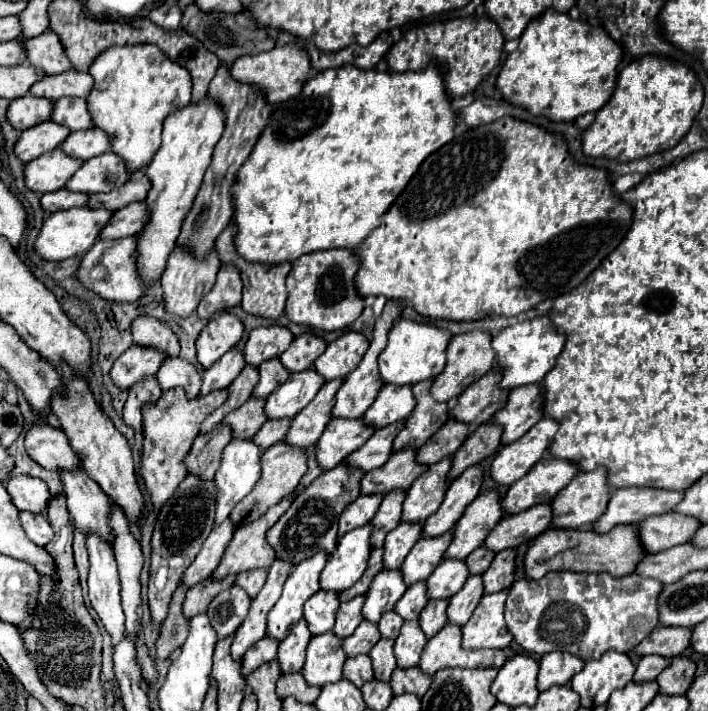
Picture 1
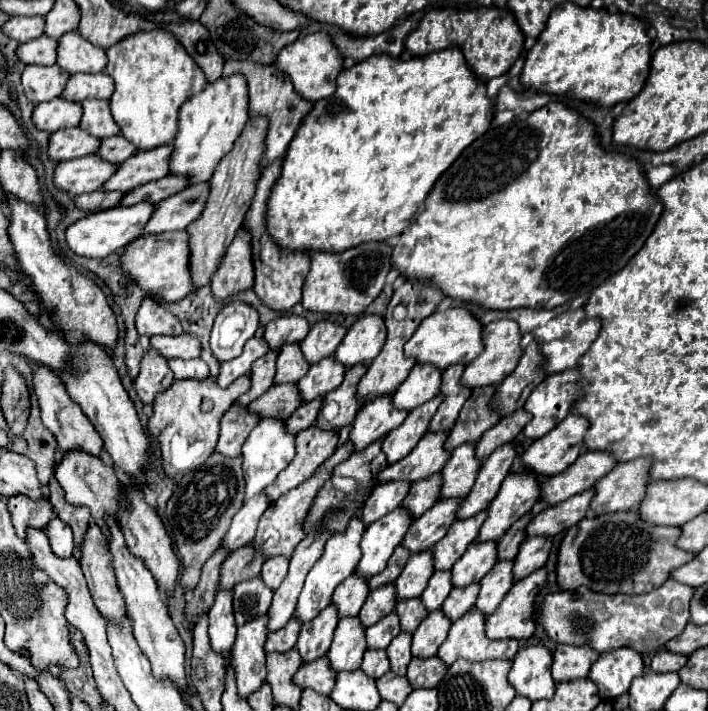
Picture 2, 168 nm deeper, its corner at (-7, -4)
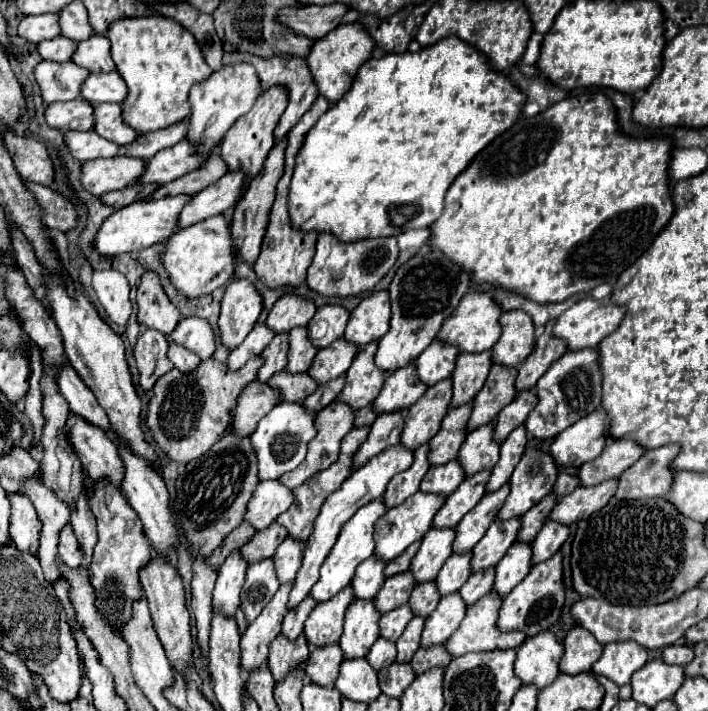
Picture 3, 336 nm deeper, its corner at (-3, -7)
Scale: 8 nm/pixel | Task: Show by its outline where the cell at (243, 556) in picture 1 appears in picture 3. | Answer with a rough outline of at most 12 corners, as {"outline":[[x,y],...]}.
{"outline":[[369,425],[343,439],[339,459],[295,487],[277,521],[289,537],[309,539],[323,501],[353,473]]}

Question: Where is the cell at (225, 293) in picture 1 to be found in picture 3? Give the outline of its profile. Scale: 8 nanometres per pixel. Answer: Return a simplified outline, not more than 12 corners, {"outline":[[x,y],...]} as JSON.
{"outline":[[287,137],[233,211],[239,261],[255,263],[265,235]]}

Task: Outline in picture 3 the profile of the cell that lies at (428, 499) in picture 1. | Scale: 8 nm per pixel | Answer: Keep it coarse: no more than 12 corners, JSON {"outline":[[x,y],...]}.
{"outline":[[495,423],[471,431],[459,451],[467,475],[491,469],[501,443]]}

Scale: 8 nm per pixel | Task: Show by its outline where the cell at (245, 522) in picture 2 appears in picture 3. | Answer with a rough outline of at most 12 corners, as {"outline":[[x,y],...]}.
{"outline":[[277,479],[261,481],[245,521],[267,529],[291,507],[293,491]]}

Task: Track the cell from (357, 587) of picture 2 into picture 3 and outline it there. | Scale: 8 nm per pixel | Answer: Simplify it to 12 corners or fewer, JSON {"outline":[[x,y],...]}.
{"outline":[[373,555],[351,581],[357,599],[373,599],[385,583],[385,565]]}

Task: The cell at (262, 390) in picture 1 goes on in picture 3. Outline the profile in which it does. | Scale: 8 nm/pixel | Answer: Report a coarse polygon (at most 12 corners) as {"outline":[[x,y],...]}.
{"outline":[[295,327],[287,371],[305,373],[317,349],[307,327]]}

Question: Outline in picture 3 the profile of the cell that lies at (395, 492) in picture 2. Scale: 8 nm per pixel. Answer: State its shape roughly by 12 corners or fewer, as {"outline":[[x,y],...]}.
{"outline":[[429,443],[415,449],[407,471],[389,481],[383,495],[387,507],[401,505],[419,491],[431,467]]}

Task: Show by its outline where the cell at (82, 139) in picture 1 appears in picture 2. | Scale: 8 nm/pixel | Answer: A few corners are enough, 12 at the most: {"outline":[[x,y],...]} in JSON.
{"outline":[[121,134],[101,138],[95,154],[119,164],[127,154],[135,154],[135,146]]}

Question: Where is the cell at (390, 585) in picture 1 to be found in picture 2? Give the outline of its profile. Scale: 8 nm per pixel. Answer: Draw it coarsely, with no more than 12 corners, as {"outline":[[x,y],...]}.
{"outline":[[431,552],[411,554],[393,582],[397,602],[417,598],[433,574]]}

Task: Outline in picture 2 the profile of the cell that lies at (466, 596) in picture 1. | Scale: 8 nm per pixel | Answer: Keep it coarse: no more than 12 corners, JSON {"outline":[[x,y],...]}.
{"outline":[[497,562],[479,582],[475,608],[489,616],[513,586],[513,562]]}

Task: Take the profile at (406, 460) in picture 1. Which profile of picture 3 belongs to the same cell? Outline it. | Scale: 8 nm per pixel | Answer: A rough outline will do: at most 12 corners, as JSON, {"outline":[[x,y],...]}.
{"outline":[[471,403],[445,415],[429,441],[431,465],[457,459]]}

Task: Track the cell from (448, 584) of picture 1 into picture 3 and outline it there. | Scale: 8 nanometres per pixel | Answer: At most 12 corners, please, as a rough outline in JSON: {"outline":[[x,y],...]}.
{"outline":[[495,519],[473,547],[473,571],[499,563],[519,519]]}

